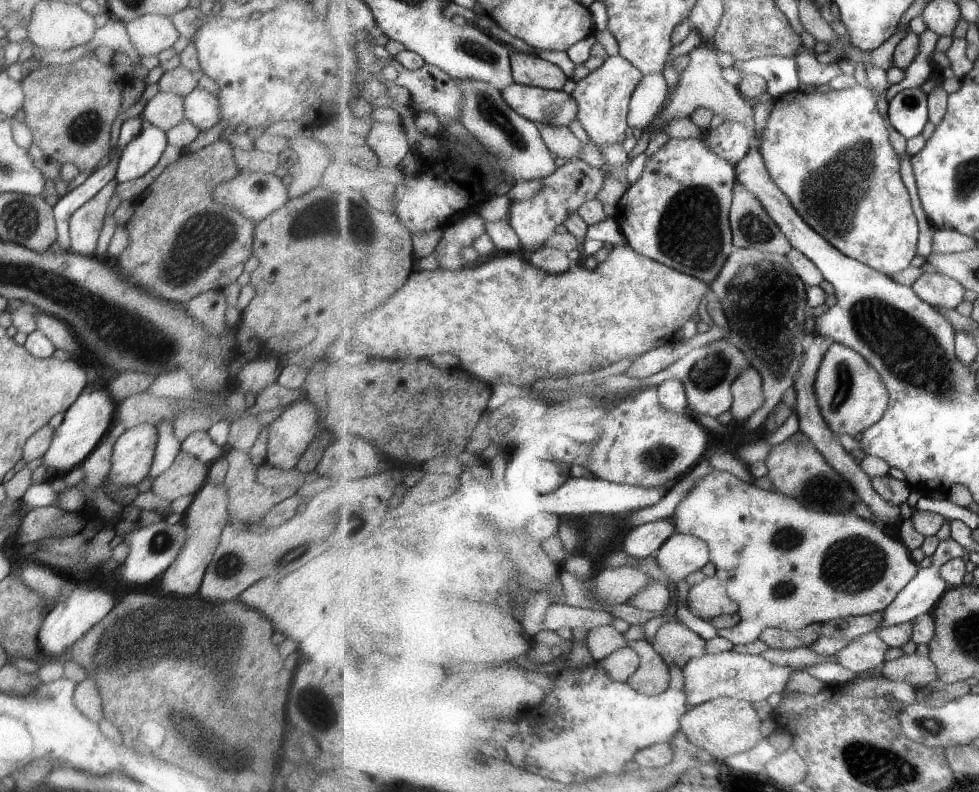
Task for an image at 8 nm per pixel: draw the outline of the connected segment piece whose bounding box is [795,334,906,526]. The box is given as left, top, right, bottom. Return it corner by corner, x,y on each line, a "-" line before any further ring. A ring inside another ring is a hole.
818,334
818,338
816,338
814,344
812,344
812,348
806,352
806,358
803,360
803,365
795,384
795,390
797,391
796,411
799,415
800,430
804,431
811,438
812,444
824,453
824,456
827,457
830,464
854,484
854,488
856,488
856,492
860,494
862,501
867,502
868,506
876,512
876,516
878,516
877,522
880,526
896,524
898,522
903,524
906,519
902,516
900,506
894,506
888,498
884,498
884,496
876,490
872,477
864,472
861,460
855,456
853,452
848,452
848,450
844,448
844,444
840,442
840,438
836,432
834,432
834,429
830,428
830,424
828,424
826,418
824,418
820,400
818,400
818,396
816,396
816,380
818,380
820,368
822,368
822,364
824,364
824,358
826,358
828,350
834,346
834,343
835,341
832,340
832,338
826,338
826,336
822,336
822,334

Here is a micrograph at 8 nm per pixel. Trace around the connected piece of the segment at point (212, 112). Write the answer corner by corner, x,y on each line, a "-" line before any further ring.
196,87
185,96
185,118
200,130
207,130
222,120
218,97
206,89

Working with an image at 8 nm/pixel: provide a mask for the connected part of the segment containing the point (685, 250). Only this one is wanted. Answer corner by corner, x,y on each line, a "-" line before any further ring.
671,137
654,156
649,158
640,182
629,187
617,205
614,216
636,252
665,264
674,270
711,283
718,279
728,258
737,249
731,222
735,188
739,183
737,165
718,156
704,138
678,140

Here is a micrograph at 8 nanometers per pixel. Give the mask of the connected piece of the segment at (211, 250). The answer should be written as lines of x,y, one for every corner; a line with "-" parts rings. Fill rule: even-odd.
218,139
215,142
209,144
208,146
198,150
197,152
190,153
185,152
184,155
170,164
156,180
150,184
133,202
134,213
126,223
126,228
128,228
128,234
130,236
130,244
126,248
124,254
116,256
120,266
125,270
125,272
131,277
131,281
145,289
149,293
153,293
161,299
166,299
178,304
186,304
191,298
198,296
200,293
208,292
209,290
219,290
222,291
226,286
230,286
232,283
236,283
238,276
244,272
244,264
253,256
254,252
252,250
254,242
254,228
256,228
257,223
246,216
242,216
238,210
234,208
228,208
228,206
222,206
214,200
214,188
224,182
224,180
230,180
230,178
236,178
238,176
238,170
236,166
236,160
234,160
234,154
232,152
233,146
224,139

